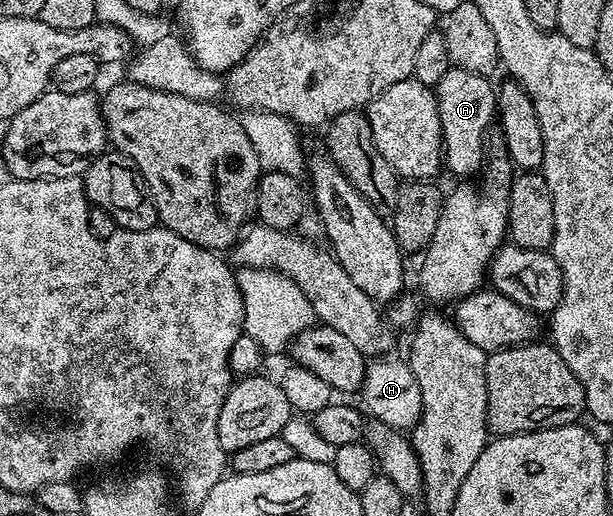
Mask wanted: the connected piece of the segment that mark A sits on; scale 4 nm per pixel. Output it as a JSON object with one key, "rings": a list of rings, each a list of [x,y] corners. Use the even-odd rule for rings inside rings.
{"rings":[[[452,68],[436,88],[442,129],[442,157],[447,171],[477,175],[483,169],[484,155],[487,153],[486,129],[490,121],[493,123],[496,118],[496,86],[490,81],[487,75]]]}

